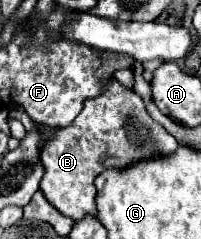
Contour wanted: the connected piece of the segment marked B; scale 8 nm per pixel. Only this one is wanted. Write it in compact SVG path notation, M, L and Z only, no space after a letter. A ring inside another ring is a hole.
M114 78L106 80L102 86L102 94L86 100L76 122L70 126L50 128L38 124L42 130L50 130L50 136L40 148L40 160L44 164L40 190L54 208L72 220L80 220L84 214L96 216L94 178L102 170L110 166L124 168L142 158L168 154L178 146L178 140L148 116L142 98L134 90Z

